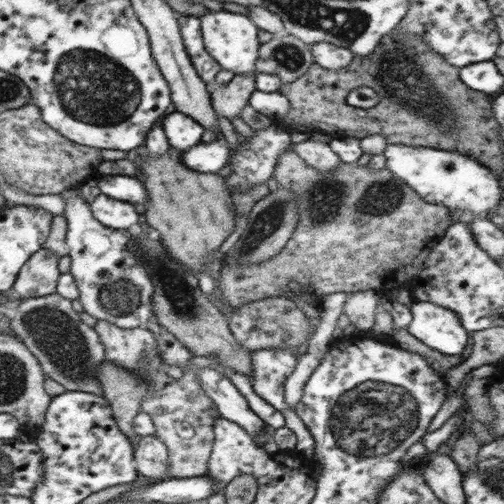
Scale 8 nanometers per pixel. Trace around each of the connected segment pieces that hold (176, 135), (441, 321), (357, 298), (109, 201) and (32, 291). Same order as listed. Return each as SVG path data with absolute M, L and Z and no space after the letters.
M173 111L163 117L161 124L164 134L166 134L168 145L179 150L180 153L201 144L205 128L191 116Z
M415 301L411 304L410 310L413 317L407 328L408 332L418 338L420 342L424 342L432 350L438 350L442 354L454 356L455 354L462 354L462 350L468 346L469 332L462 326L456 312L428 301Z
M366 290L366 291L356 291L351 294L350 299L346 300L344 304L344 310L342 313L346 314L351 322L351 324L357 327L357 330L372 331L372 326L374 326L374 318L379 311L380 305L378 305L379 296L376 290Z
M101 193L89 203L92 215L104 227L114 230L129 229L135 223L140 223L134 204L114 199Z
M44 246L34 252L16 276L14 293L21 300L57 293L57 283L61 275L58 271L59 257L53 250Z

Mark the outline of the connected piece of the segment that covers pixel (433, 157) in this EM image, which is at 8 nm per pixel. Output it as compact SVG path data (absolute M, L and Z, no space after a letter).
M390 144L387 146L387 149L383 153L383 156L386 160L386 167L389 172L392 172L397 178L400 178L405 184L408 184L422 199L424 199L427 203L437 204L438 206L444 206L445 208L451 209L460 209L465 211L468 214L468 217L482 217L488 218L489 212L492 212L500 203L502 199L500 189L500 184L498 178L492 174L491 170L488 167L484 167L482 164L479 164L476 160L465 156L462 153L452 153L444 150L438 149L430 149L424 147L412 147L406 146L402 144Z

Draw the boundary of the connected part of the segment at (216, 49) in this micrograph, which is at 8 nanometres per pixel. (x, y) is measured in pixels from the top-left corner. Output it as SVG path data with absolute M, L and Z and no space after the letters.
M209 10L200 16L200 30L202 40L208 54L220 64L222 69L244 75L246 72L255 72L258 60L259 28L256 23L246 15L222 10Z

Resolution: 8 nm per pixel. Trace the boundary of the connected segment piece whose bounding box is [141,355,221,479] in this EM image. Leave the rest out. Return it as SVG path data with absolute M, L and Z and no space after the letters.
M192 356L190 367L183 370L180 379L173 380L166 388L151 392L150 397L143 399L141 410L152 415L157 431L155 435L164 441L168 451L168 478L188 478L206 474L208 461L214 444L215 422L221 417L216 403L206 395L198 383L196 371L209 367L212 358L209 356Z

